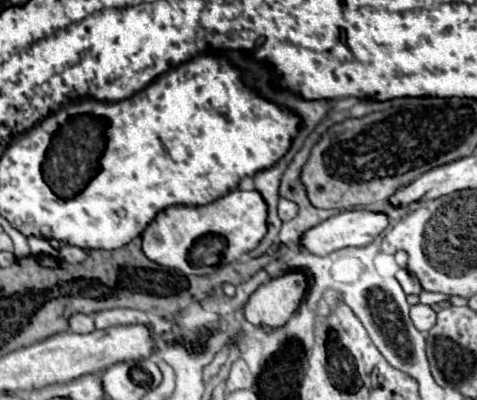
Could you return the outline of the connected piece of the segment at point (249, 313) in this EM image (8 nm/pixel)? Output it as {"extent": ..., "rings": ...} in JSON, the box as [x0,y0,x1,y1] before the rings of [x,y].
{"extent":[244,272,308,328],"rings":[[[286,272],[262,284],[244,304],[244,316],[254,326],[280,328],[296,312],[308,288],[302,272]]]}

